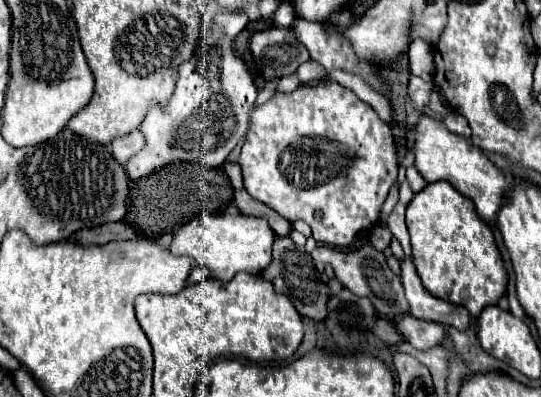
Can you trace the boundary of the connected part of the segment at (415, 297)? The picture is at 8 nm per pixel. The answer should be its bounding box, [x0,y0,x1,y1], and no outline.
[401,259,471,331]

